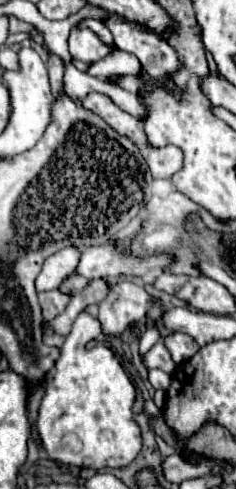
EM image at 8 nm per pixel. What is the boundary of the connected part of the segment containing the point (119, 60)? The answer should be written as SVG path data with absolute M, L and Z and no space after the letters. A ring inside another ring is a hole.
M114 51L112 55L108 55L106 59L92 63L88 67L88 73L92 77L106 77L106 75L126 75L130 71L140 71L140 61L126 53L126 51Z

